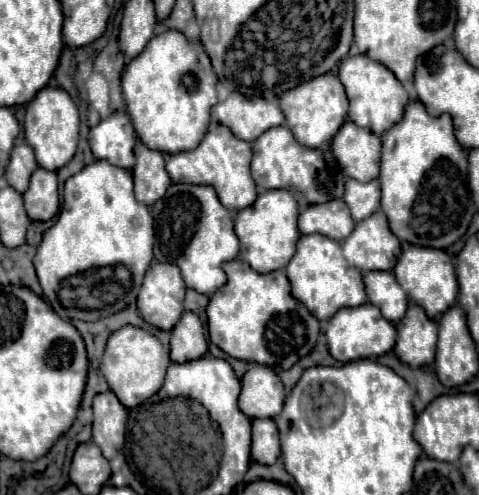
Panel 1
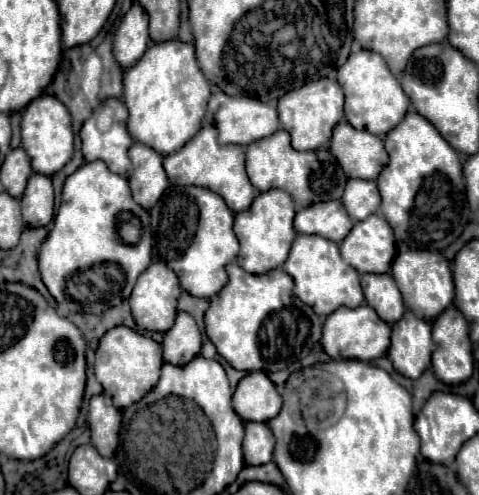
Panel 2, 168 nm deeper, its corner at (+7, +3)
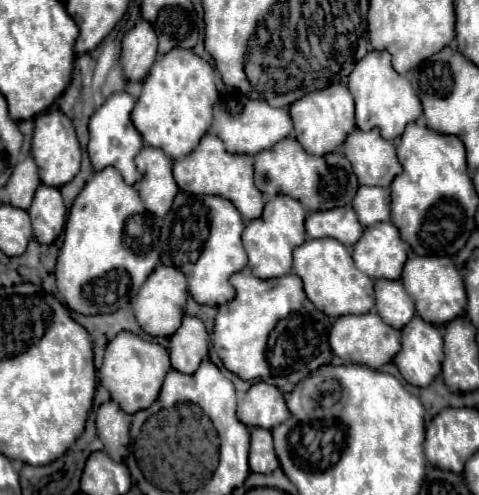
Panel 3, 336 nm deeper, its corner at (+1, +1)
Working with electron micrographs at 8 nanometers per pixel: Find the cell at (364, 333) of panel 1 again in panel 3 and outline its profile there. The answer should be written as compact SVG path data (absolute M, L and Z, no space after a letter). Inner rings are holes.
M377 312L361 314L361 316L341 316L335 320L331 334L329 334L329 344L333 352L343 358L345 362L355 362L355 364L365 364L369 368L379 368L395 358L399 352L399 330L383 324L379 320Z

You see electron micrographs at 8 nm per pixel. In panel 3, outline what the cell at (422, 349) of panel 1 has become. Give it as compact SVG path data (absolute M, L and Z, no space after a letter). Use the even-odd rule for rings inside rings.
M413 316L411 324L401 330L401 350L393 362L409 384L427 388L441 372L443 336L439 328Z

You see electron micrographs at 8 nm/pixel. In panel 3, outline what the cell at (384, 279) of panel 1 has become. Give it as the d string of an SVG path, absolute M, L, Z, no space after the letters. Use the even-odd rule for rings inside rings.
M375 280L377 314L385 324L401 330L415 316L415 302L407 296L401 280Z

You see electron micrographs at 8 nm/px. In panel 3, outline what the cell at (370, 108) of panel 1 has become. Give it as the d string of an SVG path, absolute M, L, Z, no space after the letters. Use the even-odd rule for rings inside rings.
M373 50L363 60L359 60L347 78L347 86L355 98L355 118L359 130L369 132L371 128L379 128L385 140L395 140L401 138L407 124L421 116L421 104L411 88L411 82L393 70L391 54L385 50Z

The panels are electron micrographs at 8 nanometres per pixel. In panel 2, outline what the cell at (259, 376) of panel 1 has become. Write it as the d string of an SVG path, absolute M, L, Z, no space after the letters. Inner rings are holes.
M249 372L235 388L233 410L245 422L267 422L279 414L281 396L265 372Z

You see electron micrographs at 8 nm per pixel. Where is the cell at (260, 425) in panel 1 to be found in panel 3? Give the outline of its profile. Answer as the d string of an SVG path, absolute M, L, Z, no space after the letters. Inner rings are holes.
M265 428L251 430L251 450L249 450L249 468L251 472L271 474L279 468L279 460L273 450L271 432Z

